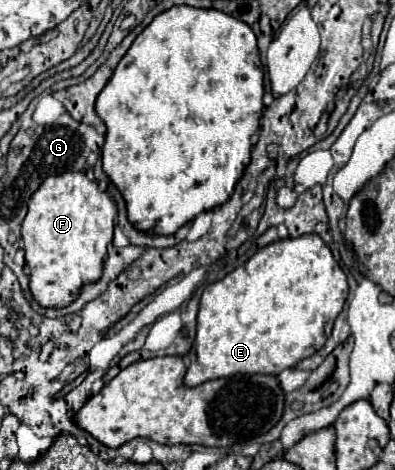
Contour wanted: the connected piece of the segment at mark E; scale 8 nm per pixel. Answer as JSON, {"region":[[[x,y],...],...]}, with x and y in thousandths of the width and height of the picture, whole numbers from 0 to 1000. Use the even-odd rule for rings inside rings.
{"region":[[[805,498],[724,506],[658,528],[613,570],[587,574],[572,591],[527,604],[506,634],[501,698],[486,745],[476,749],[481,779],[466,800],[466,821],[506,821],[527,809],[592,796],[689,796],[704,800],[724,783],[744,783],[759,766],[805,749],[841,706],[846,681],[881,634],[876,583],[846,553],[835,528]]]}

